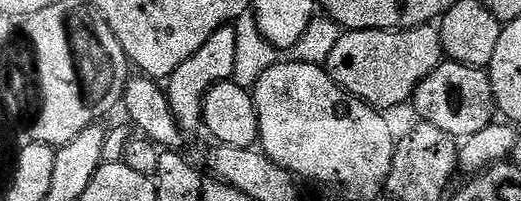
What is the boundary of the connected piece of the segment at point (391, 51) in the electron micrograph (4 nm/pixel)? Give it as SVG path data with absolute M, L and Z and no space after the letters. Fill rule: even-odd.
M436 25L412 26L410 30L350 30L342 33L339 44L331 51L331 56L325 61L325 69L329 71L331 80L339 84L349 94L363 100L369 106L379 111L390 112L396 106L401 106L412 99L415 88L439 68L445 58L445 49L441 43L441 32Z

